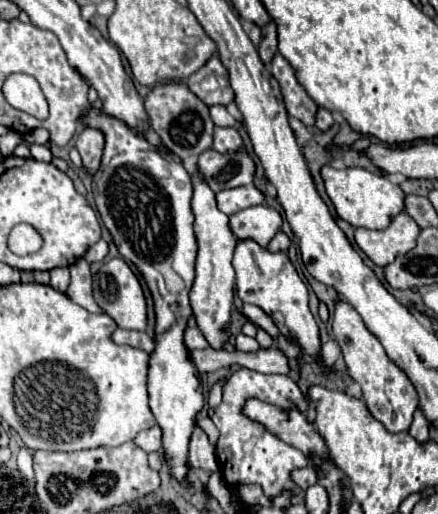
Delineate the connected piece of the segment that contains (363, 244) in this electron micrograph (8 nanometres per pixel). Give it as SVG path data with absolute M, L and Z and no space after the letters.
M399 213L383 231L357 229L355 241L377 265L385 267L397 255L405 255L415 247L419 231L419 225L407 213Z

